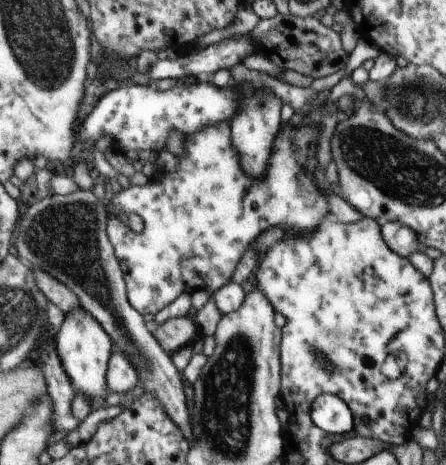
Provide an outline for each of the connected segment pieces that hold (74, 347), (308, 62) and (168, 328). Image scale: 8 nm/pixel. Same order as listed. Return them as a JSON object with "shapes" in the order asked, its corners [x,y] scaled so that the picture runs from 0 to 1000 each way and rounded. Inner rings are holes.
{"shapes":[[[[184,660],[161,662],[143,675],[132,710],[121,723],[126,759],[137,787],[150,802],[173,845],[188,847],[206,869],[206,882],[235,875],[226,843],[235,839],[240,774],[247,774],[249,735],[240,727],[231,701],[222,697],[209,677]]],[[[623,26],[612,39],[581,41],[556,75],[565,77],[574,95],[570,116],[596,120],[632,151],[661,151],[702,170],[765,151],[780,129],[780,116],[765,99],[760,71],[724,54],[715,34],[675,39]]],[[[430,680],[397,682],[354,697],[343,712],[345,725],[377,759],[433,738],[446,723],[442,697]]]]}

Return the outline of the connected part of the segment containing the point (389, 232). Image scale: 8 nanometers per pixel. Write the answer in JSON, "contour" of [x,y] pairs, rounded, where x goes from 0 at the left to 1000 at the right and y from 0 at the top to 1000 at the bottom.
{"contour":[[[854,475],[852,505],[859,520],[886,544],[913,555],[926,542],[939,542],[939,520],[930,499],[890,475]]]}

